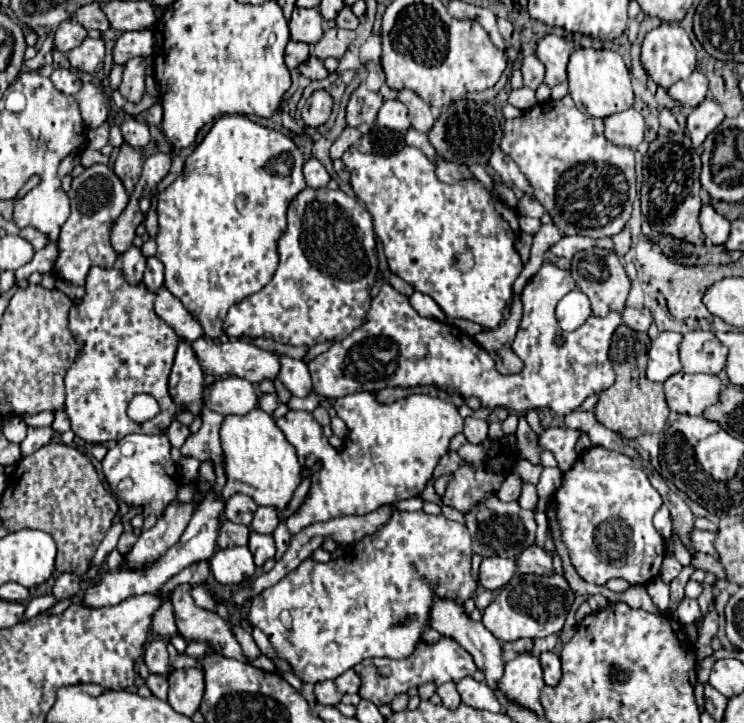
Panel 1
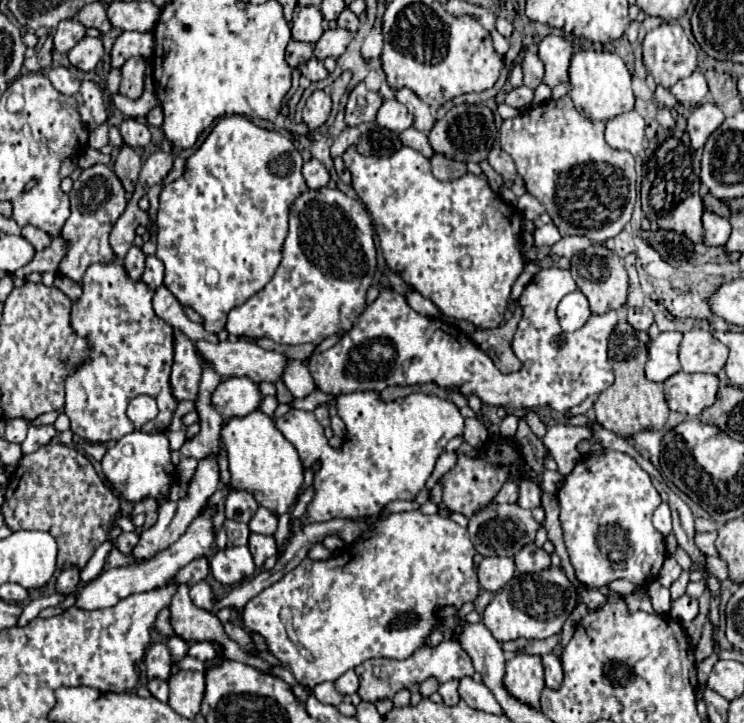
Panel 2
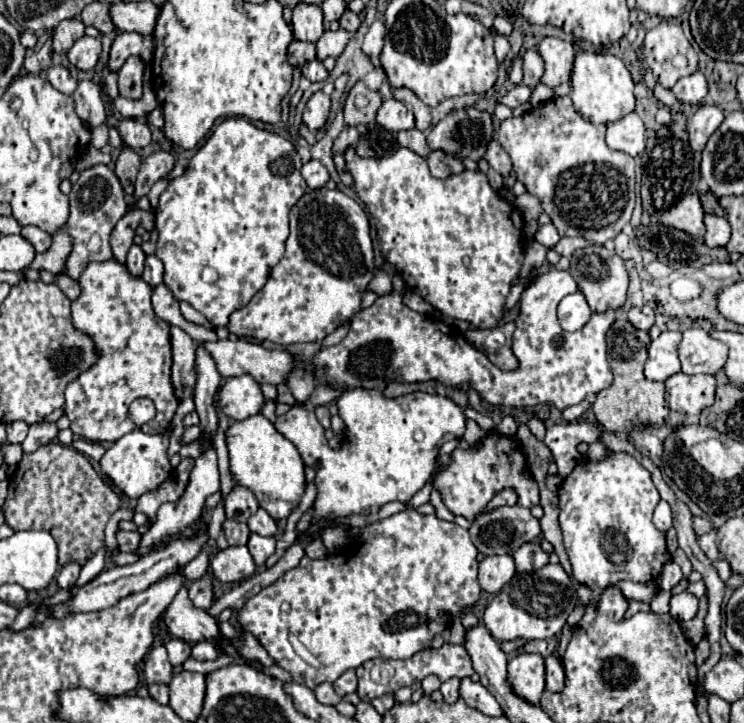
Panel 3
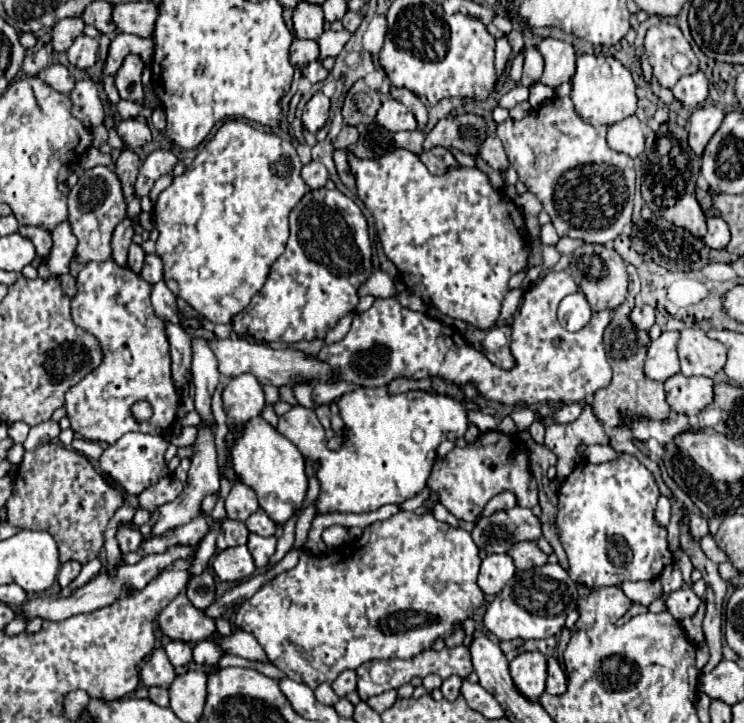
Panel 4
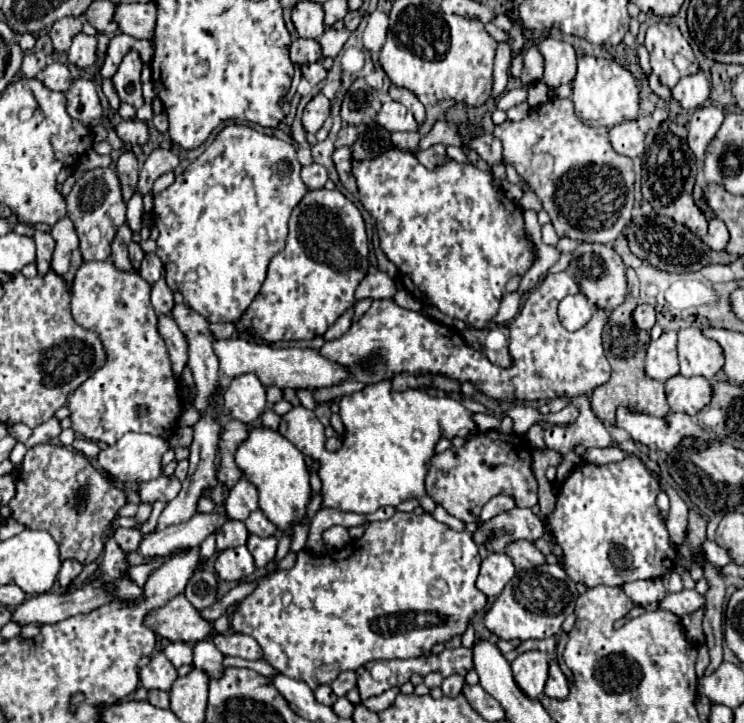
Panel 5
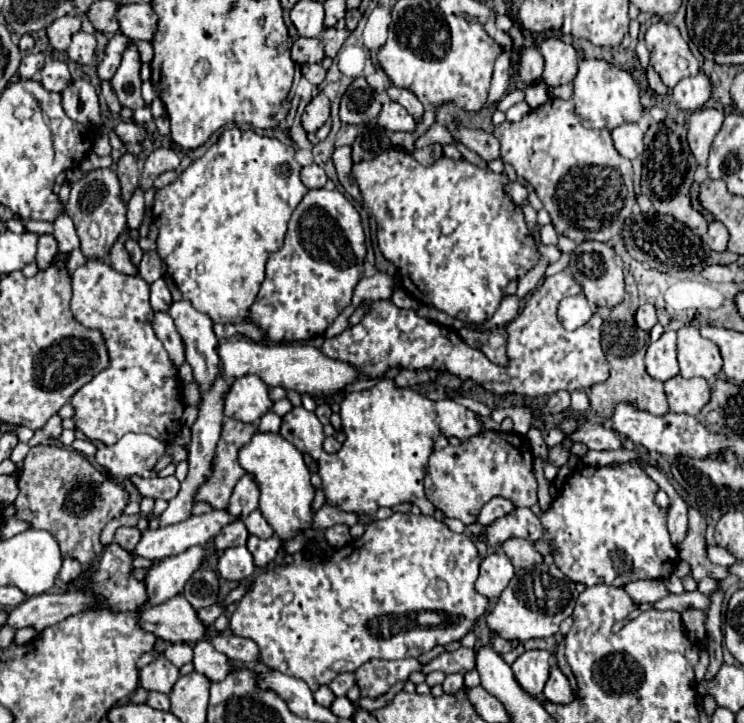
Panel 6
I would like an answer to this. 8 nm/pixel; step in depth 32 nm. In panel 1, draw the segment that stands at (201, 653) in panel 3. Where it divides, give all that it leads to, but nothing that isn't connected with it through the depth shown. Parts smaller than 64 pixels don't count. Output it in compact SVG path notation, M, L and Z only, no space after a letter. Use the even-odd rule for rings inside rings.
M190 642L190 644L186 646L184 654L194 656L194 658L200 658L200 656L204 656L208 650L210 650L210 648L208 648L208 644L206 644L206 642Z

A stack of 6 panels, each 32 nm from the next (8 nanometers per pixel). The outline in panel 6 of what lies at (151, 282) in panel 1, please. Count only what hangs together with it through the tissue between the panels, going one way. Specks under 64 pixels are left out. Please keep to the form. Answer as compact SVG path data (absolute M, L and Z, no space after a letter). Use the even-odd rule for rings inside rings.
M144 252L144 258L142 258L140 266L138 266L138 272L148 284L156 282L162 276L162 260L160 260L160 256L156 252Z

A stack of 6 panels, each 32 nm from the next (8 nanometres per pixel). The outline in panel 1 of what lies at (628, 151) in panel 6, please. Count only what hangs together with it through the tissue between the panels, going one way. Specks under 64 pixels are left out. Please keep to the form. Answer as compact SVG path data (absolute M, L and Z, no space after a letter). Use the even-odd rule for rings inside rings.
M634 108L606 116L604 126L606 126L606 138L614 144L638 150L638 146L644 140L645 121Z

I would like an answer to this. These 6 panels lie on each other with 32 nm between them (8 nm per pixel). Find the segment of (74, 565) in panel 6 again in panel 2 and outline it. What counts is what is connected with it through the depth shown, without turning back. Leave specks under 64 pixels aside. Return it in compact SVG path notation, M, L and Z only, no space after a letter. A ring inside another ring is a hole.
M66 568L60 572L58 580L56 580L56 594L74 594L78 590L78 582L80 582L80 572L78 568Z

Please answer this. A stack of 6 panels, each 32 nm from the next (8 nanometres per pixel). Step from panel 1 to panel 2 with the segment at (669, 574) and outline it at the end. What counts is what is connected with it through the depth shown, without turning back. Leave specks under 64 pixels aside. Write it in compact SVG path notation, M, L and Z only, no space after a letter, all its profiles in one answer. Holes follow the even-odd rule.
M668 556L668 560L664 560L664 566L662 566L662 570L660 570L658 580L660 580L662 586L668 588L668 586L670 586L670 584L680 576L680 572L682 572L680 564L678 564L672 556Z

